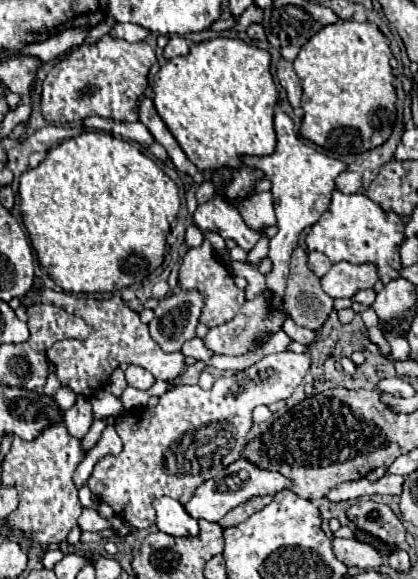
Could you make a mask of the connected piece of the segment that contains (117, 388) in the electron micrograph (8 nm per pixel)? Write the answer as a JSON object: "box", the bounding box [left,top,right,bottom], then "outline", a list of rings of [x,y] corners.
{"box":[107,369,127,397],"outline":[[[117,369],[117,371],[113,371],[113,375],[111,375],[111,379],[109,379],[109,385],[107,385],[107,389],[115,395],[115,397],[119,397],[121,395],[121,391],[127,387],[127,383],[125,383],[125,375],[123,375],[123,369]]]}

